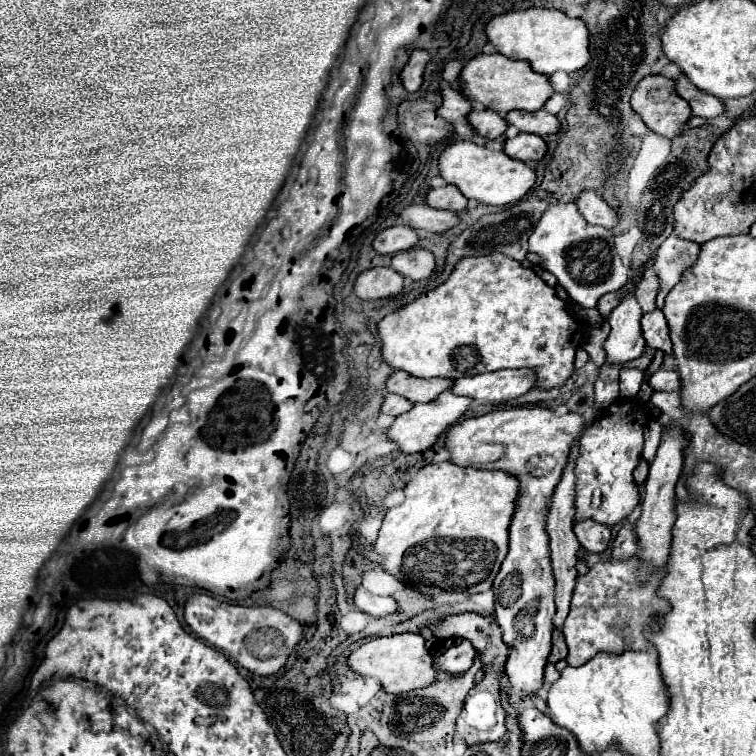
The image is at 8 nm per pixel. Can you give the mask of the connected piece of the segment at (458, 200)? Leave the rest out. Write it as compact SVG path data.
M455 185L431 187L425 193L425 201L429 207L447 209L447 211L461 211L467 207L467 199L461 195L461 191Z

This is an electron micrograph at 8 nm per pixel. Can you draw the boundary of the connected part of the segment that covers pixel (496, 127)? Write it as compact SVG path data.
M473 109L469 115L467 115L467 123L477 131L477 135L485 137L485 139L497 139L499 135L503 135L505 131L505 119L495 113L495 111L489 111L489 109Z

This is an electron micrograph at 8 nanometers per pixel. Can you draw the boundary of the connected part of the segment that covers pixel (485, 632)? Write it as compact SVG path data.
M459 613L459 615L447 615L439 621L429 621L421 627L421 633L431 633L435 639L467 639L473 643L473 647L477 649L481 661L483 661L483 671L485 677L483 681L473 687L465 699L465 707L461 711L461 715L457 717L457 731L465 735L465 743L467 745L475 745L475 743L483 743L483 741L497 741L501 739L507 729L505 729L505 707L501 703L501 689L507 685L507 673L505 673L505 661L509 657L509 645L505 645L503 637L501 637L501 629L499 625L489 619L487 615L481 613Z

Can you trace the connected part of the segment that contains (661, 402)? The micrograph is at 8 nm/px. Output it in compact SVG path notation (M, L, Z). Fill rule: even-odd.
M653 393L649 403L651 403L653 407L661 409L663 413L667 413L671 419L685 417L685 415L681 413L681 405L679 405L679 393Z

